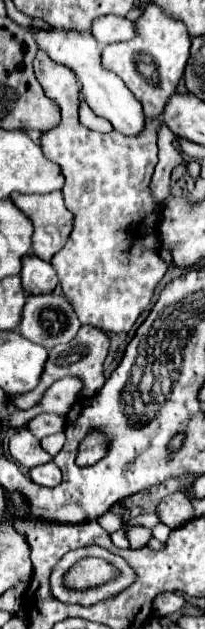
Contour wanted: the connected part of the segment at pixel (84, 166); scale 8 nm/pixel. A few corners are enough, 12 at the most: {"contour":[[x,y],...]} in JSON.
{"contour":[[38,51],[62,123],[68,243],[50,263],[82,323],[128,333],[168,263],[150,193],[160,119],[78,121],[78,83]]}

